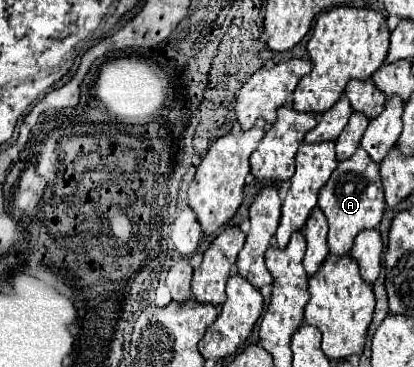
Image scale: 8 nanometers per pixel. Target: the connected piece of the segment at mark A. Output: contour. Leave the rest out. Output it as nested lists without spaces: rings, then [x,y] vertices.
[[[361,147],[355,151],[353,157],[341,161],[337,169],[331,173],[325,187],[319,191],[319,203],[317,203],[327,217],[329,223],[329,253],[343,257],[349,255],[353,247],[353,239],[365,231],[375,229],[383,217],[385,201],[381,191],[381,177],[379,177],[379,165],[373,163]]]

